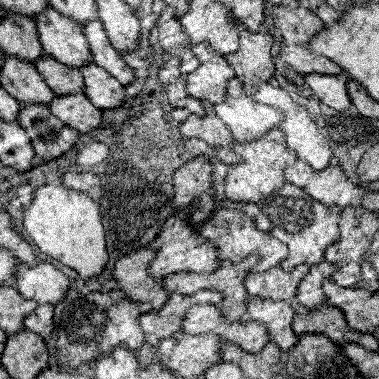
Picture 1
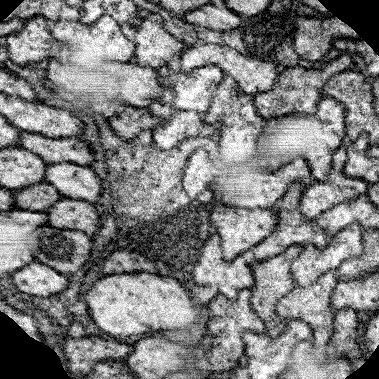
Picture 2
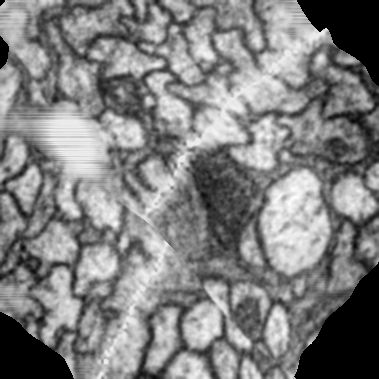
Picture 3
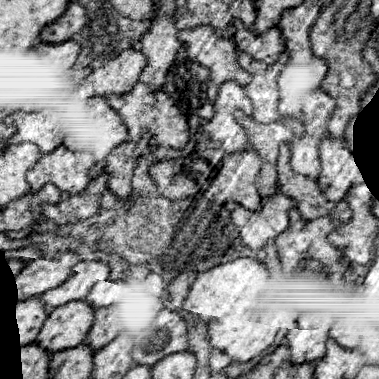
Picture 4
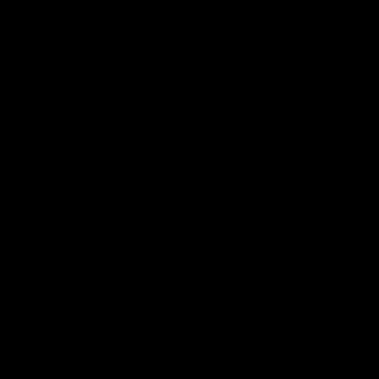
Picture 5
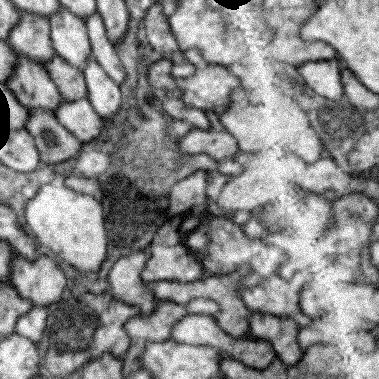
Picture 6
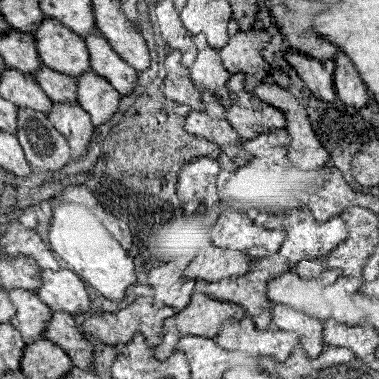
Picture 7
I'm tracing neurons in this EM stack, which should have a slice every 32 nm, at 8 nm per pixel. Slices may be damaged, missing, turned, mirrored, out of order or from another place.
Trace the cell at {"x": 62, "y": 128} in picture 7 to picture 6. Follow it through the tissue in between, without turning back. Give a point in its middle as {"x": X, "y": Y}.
{"x": 79, "y": 116}

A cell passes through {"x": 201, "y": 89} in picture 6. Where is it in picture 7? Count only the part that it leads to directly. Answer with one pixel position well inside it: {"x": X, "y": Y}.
{"x": 209, "y": 74}

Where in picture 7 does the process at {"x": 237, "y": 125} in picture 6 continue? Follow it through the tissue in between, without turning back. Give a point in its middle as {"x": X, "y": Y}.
{"x": 251, "y": 116}

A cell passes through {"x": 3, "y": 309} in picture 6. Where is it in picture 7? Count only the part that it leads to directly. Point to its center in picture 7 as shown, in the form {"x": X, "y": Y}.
{"x": 33, "y": 317}

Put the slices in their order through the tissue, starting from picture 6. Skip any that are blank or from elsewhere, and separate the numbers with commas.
6, 1, 4, 3, 2, 7

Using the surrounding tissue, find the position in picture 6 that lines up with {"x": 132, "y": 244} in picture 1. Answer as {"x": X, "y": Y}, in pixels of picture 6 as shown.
{"x": 133, "y": 245}

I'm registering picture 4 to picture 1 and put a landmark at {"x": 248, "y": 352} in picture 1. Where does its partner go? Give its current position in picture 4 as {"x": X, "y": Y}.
{"x": 335, "y": 113}

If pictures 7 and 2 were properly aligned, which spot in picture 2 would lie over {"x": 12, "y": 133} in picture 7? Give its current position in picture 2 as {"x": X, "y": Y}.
{"x": 36, "y": 263}

